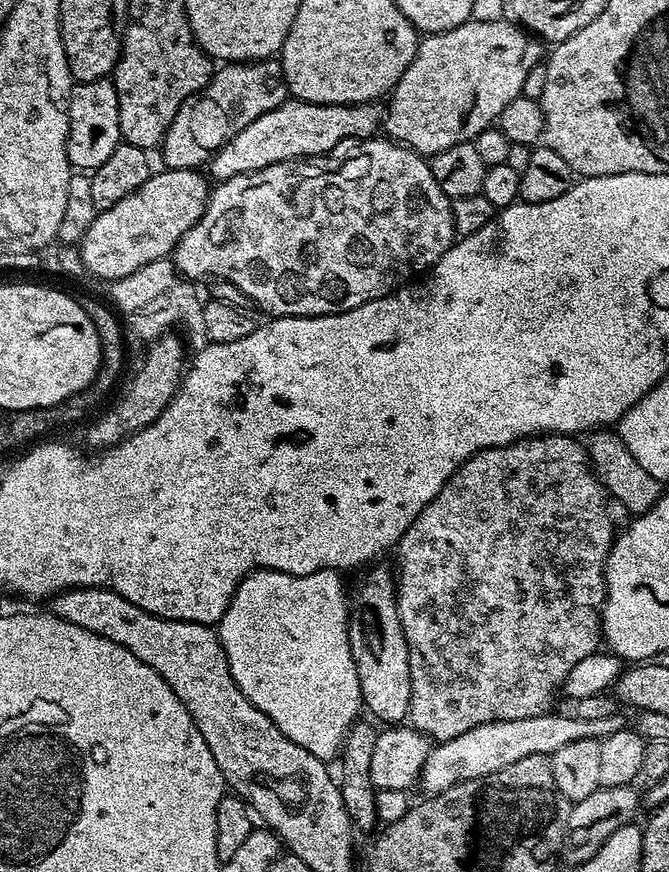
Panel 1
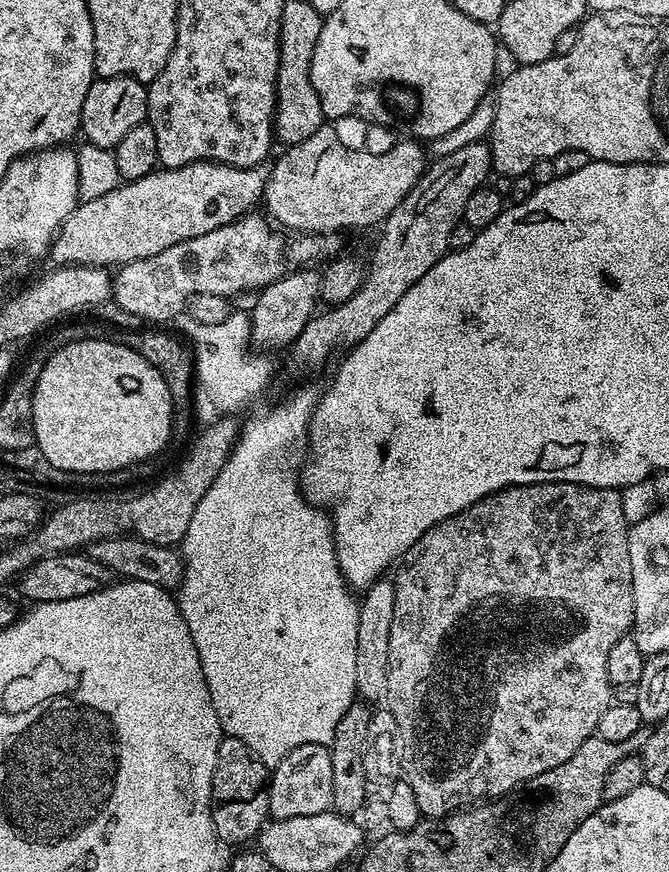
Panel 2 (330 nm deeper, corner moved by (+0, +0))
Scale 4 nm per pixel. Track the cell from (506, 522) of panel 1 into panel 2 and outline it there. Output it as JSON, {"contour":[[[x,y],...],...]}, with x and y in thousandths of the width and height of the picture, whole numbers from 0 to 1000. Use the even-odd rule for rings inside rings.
{"contour":[[[810,553],[809,555],[770,555],[761,560],[744,562],[738,567],[723,569],[714,576],[709,576],[697,585],[655,599],[596,643],[590,653],[589,669],[592,680],[589,681],[589,713],[583,713],[583,755],[580,761],[580,772],[577,773],[577,784],[574,798],[577,799],[577,811],[581,817],[589,819],[590,826],[595,827],[595,837],[598,843],[598,884],[602,893],[610,896],[613,906],[619,906],[619,915],[628,925],[629,937],[656,938],[668,936],[671,931],[680,931],[692,928],[695,924],[707,921],[706,913],[712,915],[753,915],[779,901],[789,898],[791,894],[804,892],[804,888],[816,888],[816,883],[828,883],[828,878],[840,878],[876,846],[882,846],[894,833],[894,823],[900,823],[900,814],[906,814],[909,808],[918,803],[918,787],[909,780],[906,773],[906,753],[912,750],[912,741],[924,736],[924,732],[940,728],[946,719],[948,706],[948,677],[943,672],[943,651],[942,633],[937,630],[940,599],[936,589],[930,585],[930,571],[927,564],[919,560],[883,560],[868,555],[854,555],[852,553]]]}

